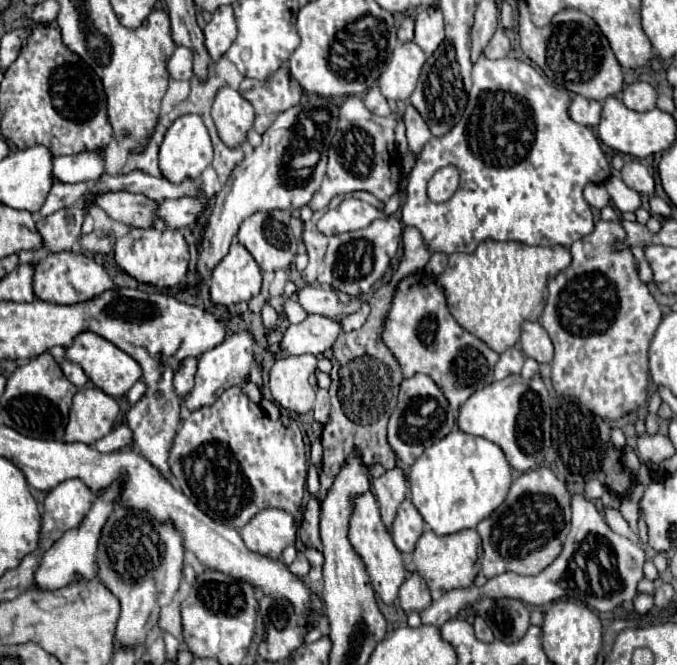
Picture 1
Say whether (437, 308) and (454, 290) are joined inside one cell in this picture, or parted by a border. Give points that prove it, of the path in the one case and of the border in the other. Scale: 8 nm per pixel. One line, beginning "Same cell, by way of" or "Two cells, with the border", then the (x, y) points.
Two cells, with the border (438, 281), (438, 285), (445, 293), (445, 298), (453, 318), (467, 332), (477, 336), (479, 340), (483, 340), (491, 350), (500, 355)

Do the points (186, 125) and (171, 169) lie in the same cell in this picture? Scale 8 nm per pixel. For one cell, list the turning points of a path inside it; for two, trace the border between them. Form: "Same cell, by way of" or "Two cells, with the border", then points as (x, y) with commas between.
Same cell, by way of (183, 140)

